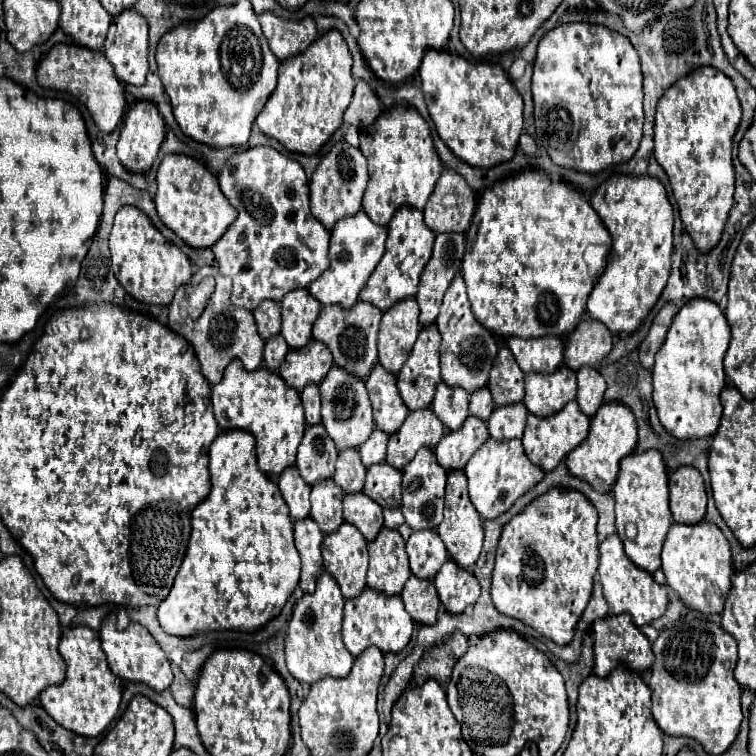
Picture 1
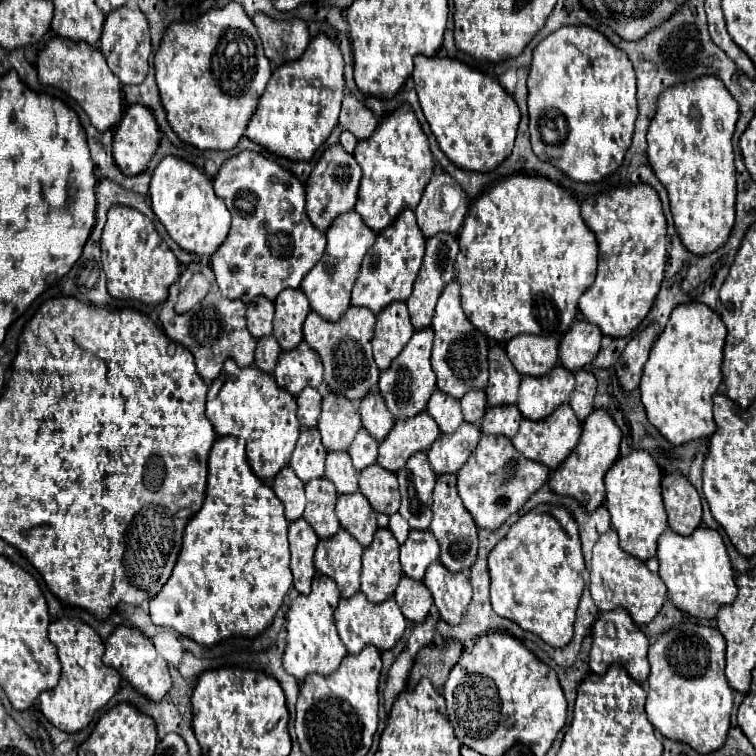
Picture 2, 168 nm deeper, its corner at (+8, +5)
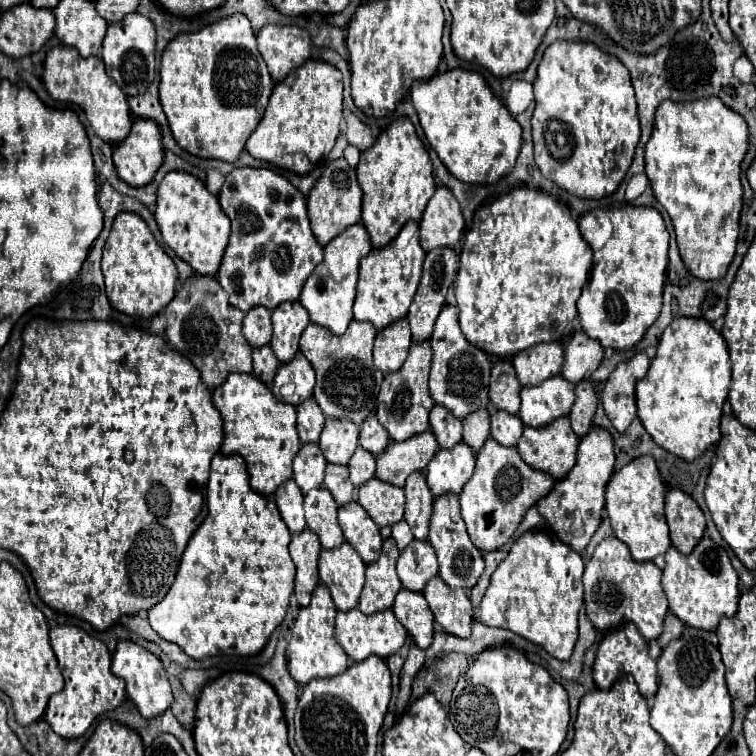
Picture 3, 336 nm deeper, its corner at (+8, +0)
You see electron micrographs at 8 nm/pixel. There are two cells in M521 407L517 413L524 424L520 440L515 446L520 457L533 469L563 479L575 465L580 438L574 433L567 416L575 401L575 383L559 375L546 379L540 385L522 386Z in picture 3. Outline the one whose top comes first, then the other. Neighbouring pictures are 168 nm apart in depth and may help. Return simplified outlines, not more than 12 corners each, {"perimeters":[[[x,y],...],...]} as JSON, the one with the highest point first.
{"perimeters":[[[559,375],[522,386],[517,413],[527,427],[567,416],[575,383]],[[568,416],[524,427],[515,446],[533,469],[563,479],[580,438]]]}

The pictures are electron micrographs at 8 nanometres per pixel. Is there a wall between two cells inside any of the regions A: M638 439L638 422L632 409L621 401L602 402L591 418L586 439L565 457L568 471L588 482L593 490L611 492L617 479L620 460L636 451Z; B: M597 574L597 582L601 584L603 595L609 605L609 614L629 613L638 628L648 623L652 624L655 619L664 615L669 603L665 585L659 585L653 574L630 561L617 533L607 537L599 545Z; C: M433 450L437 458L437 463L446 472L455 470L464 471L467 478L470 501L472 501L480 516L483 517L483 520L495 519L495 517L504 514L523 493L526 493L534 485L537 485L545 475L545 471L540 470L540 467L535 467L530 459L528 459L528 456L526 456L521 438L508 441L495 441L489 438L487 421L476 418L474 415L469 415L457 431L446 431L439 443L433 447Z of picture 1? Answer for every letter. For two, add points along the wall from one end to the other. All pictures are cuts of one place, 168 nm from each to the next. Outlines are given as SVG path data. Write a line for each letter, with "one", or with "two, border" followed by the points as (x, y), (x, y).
A: one
B: one
C: two, border (489, 438), (471, 455), (463, 469)

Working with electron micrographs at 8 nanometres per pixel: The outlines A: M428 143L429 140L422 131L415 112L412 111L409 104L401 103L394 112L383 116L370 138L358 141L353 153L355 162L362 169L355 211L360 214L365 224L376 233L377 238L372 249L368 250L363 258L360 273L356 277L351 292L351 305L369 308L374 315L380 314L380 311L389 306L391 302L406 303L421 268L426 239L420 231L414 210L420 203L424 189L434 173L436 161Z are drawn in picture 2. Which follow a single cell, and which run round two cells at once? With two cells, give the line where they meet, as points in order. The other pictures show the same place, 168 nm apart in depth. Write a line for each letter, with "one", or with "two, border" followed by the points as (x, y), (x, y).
A: two, border (413, 211), (406, 208), (386, 228), (376, 234)

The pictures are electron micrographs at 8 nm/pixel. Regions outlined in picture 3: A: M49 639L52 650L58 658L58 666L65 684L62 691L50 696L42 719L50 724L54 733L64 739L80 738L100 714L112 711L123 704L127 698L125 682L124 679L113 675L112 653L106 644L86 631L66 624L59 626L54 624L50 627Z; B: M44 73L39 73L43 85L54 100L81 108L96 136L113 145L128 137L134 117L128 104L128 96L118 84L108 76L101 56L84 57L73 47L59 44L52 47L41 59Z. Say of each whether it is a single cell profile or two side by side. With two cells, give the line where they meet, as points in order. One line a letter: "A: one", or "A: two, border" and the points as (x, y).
A: one
B: one

